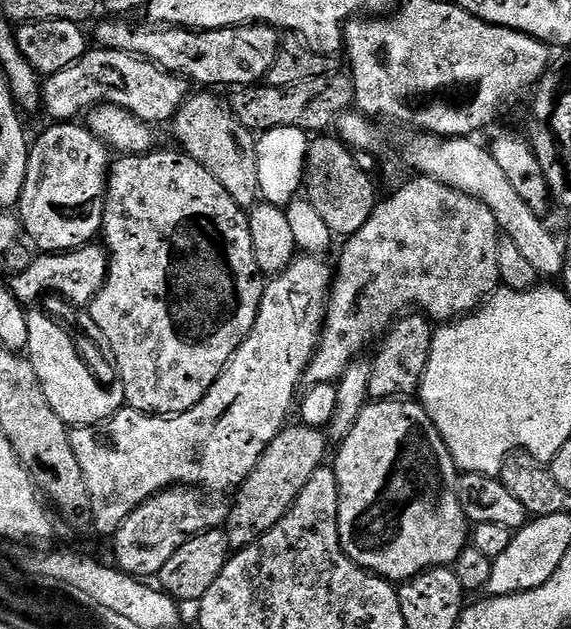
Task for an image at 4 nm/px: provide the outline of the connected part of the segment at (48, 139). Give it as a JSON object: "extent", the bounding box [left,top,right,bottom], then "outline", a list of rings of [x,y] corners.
{"extent":[16,121,112,253],"outline":[[[58,121],[50,127],[38,140],[33,140],[32,146],[30,147],[30,156],[28,157],[28,169],[26,170],[26,180],[24,181],[24,189],[22,190],[21,197],[18,198],[16,204],[16,214],[20,220],[21,226],[30,234],[28,237],[29,242],[33,244],[39,252],[42,253],[53,253],[55,251],[75,251],[78,247],[84,247],[87,243],[97,240],[99,238],[102,229],[102,218],[106,212],[106,180],[110,178],[110,164],[112,162],[112,151],[111,148],[107,147],[102,140],[97,139],[92,134],[89,126],[82,125],[77,127],[79,124],[74,121]]]}

